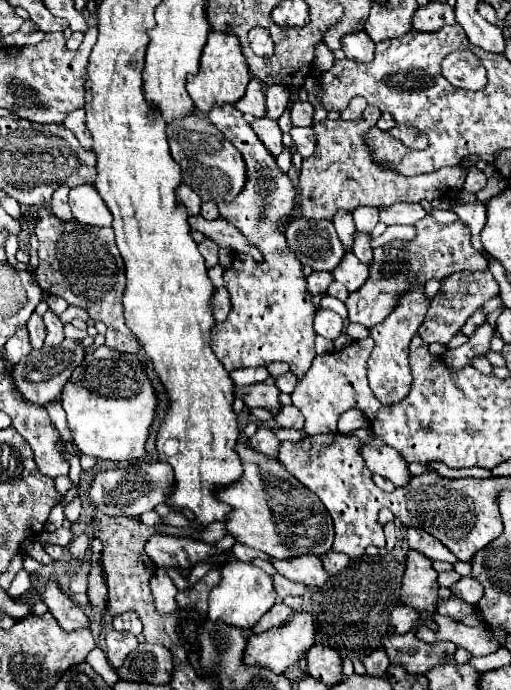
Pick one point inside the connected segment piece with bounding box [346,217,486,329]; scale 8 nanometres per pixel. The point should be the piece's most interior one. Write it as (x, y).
(437, 250)

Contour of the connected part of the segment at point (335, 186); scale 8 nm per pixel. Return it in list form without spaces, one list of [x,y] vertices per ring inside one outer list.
[[[368,105],[362,117],[356,121],[326,119],[322,123],[312,123],[316,135],[316,151],[310,159],[302,161],[300,185],[298,185],[300,215],[308,219],[332,219],[336,209],[354,211],[360,205],[370,205],[380,209],[394,205],[398,201],[406,203],[420,203],[424,199],[432,201],[464,185],[468,169],[460,165],[444,167],[434,173],[414,175],[414,177],[394,175],[394,171],[382,171],[372,159],[370,149],[363,139],[367,131],[376,126],[380,114],[376,106]]]

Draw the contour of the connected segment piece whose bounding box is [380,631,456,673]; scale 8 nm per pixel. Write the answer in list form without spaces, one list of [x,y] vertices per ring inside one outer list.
[[[414,631],[404,635],[384,635],[380,643],[384,651],[388,651],[388,659],[392,663],[402,663],[410,673],[424,673],[426,667],[434,667],[434,663],[438,663],[438,651],[450,651],[450,655],[456,651],[456,645],[450,641],[424,643],[416,637]]]

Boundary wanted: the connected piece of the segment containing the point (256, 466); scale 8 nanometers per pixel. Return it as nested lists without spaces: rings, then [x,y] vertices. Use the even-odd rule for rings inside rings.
[[[238,441],[234,451],[242,459],[244,473],[236,483],[216,491],[218,501],[232,507],[226,515],[226,533],[238,543],[264,551],[274,559],[294,559],[304,553],[324,555],[330,551],[334,527],[322,501],[296,477],[292,477],[276,457],[268,457],[252,449],[246,441]]]

